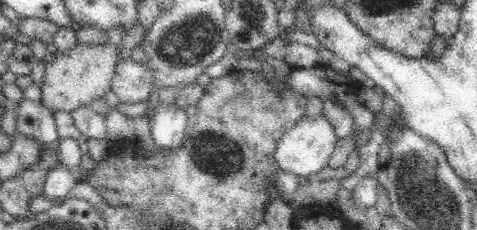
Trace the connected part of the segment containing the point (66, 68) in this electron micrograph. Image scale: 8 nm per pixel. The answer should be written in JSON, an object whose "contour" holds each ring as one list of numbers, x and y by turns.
{"contour":[[79,42,74,47,47,58,44,77,39,82,41,87,39,104,49,109,51,114,57,111,70,113,104,97,112,90,112,78,119,60,117,54,119,48,110,45,109,42,106,44]]}

